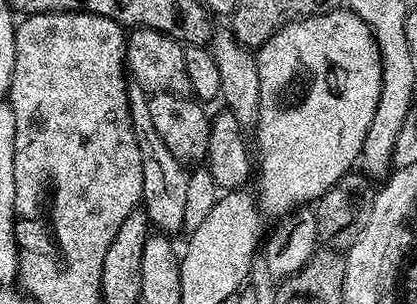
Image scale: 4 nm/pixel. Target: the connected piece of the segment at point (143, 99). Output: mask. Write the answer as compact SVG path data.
M129 86L129 115L131 116L131 132L135 132L135 144L139 144L139 160L143 164L143 192L141 202L150 223L158 231L181 230L185 224L187 212L187 180L189 170L163 144L155 124L151 120L149 94L142 86Z

